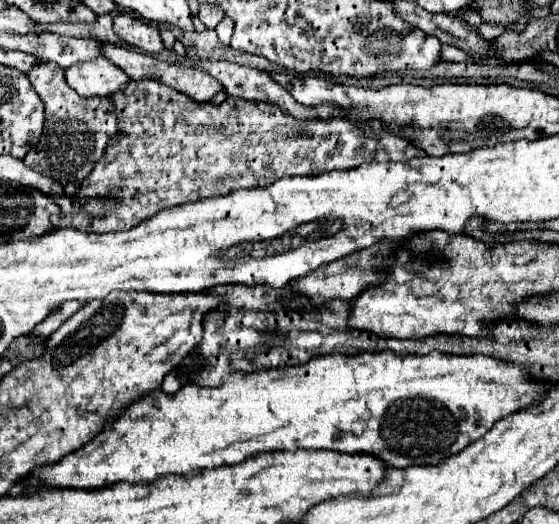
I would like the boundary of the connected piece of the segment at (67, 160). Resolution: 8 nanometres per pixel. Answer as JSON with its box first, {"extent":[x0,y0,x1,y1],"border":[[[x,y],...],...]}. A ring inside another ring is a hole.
{"extent":[24,62,118,182],"border":[[[40,62],[30,70],[28,78],[44,102],[46,122],[40,138],[40,150],[30,150],[24,158],[24,164],[60,182],[70,182],[72,178],[76,182],[82,182],[90,174],[94,164],[104,156],[108,142],[118,132],[116,108],[112,98],[78,96],[76,92],[72,92],[68,82],[64,82],[64,70],[54,62]],[[36,154],[40,154],[40,160],[34,158]]]}

